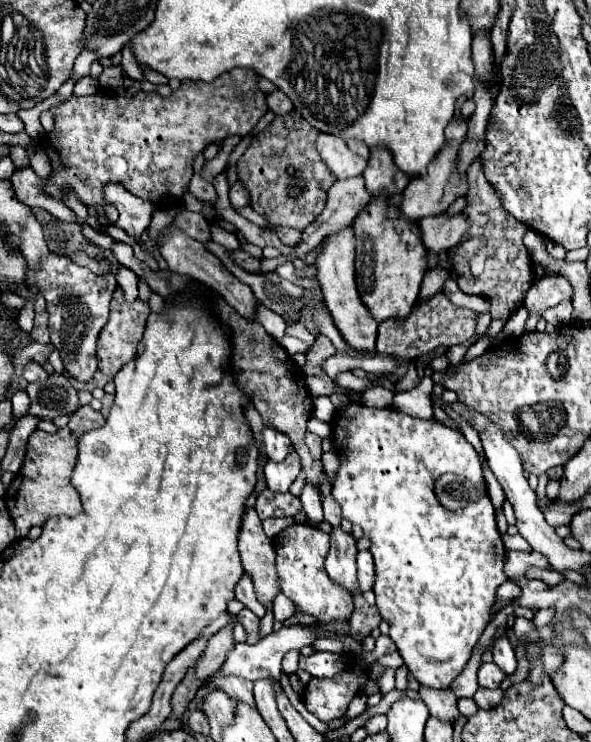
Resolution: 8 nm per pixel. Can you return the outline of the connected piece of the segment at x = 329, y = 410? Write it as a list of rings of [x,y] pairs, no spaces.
[[[330,397],[314,399],[314,417],[316,419],[332,419],[334,417],[334,405],[332,405]]]

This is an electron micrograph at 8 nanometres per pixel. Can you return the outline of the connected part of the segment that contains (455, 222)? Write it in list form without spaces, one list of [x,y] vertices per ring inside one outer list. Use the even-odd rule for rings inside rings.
[[[442,213],[438,217],[424,217],[420,221],[422,241],[426,249],[434,253],[440,253],[444,249],[452,249],[454,245],[458,245],[458,241],[462,241],[462,233],[466,233],[468,227],[470,225],[466,217],[462,217],[462,213],[456,213],[452,217]]]

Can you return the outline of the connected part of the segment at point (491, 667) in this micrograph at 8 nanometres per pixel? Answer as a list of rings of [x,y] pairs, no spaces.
[[[482,663],[478,669],[478,683],[480,687],[486,687],[486,689],[496,689],[504,677],[506,673],[502,673],[502,669],[498,669],[498,665],[494,663]]]

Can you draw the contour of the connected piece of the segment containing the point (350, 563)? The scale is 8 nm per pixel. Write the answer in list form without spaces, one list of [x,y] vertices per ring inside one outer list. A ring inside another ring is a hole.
[[[342,527],[330,531],[330,551],[326,555],[326,571],[330,579],[346,587],[350,593],[358,591],[356,579],[356,539]]]

